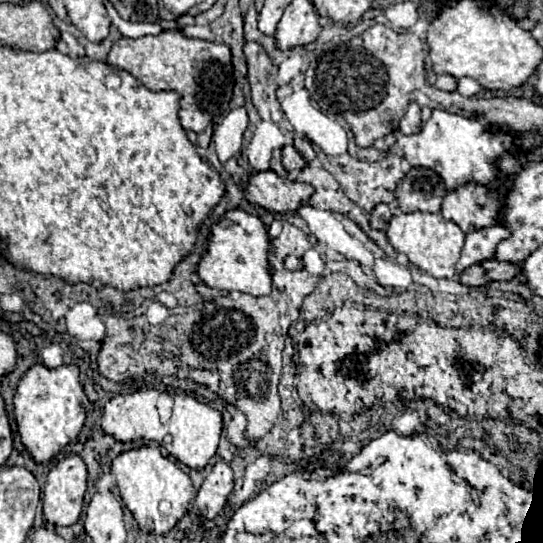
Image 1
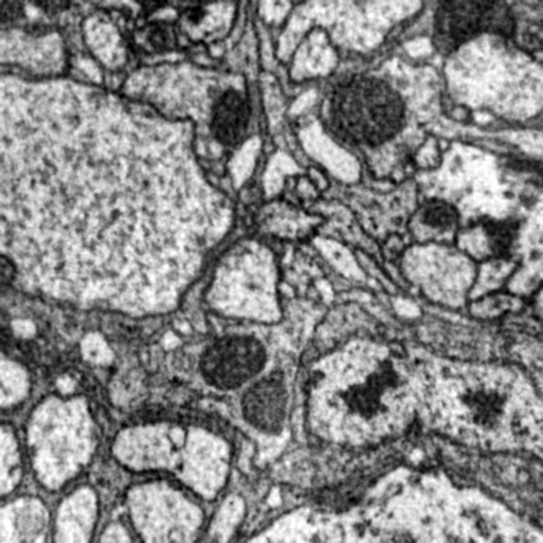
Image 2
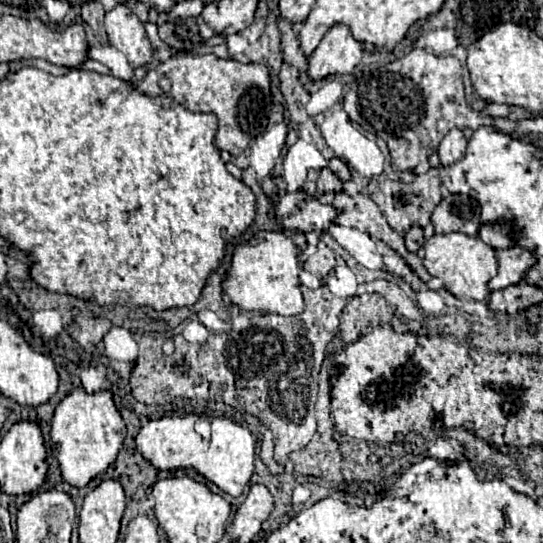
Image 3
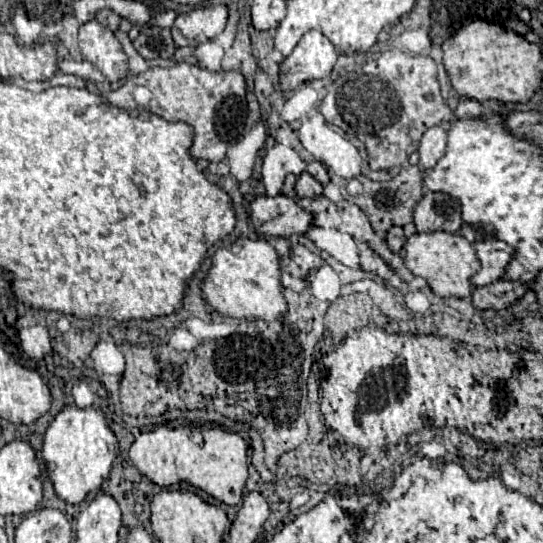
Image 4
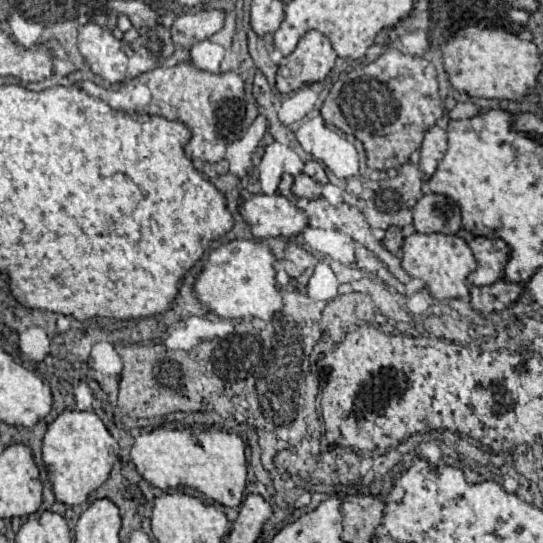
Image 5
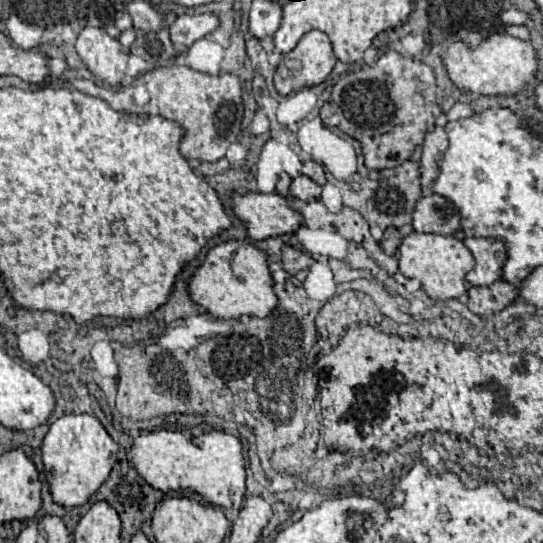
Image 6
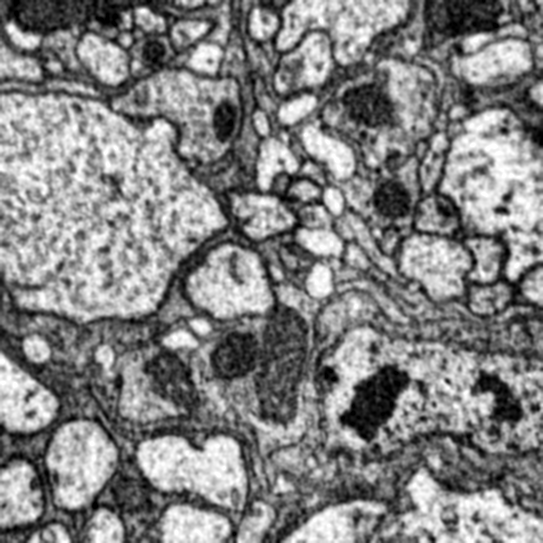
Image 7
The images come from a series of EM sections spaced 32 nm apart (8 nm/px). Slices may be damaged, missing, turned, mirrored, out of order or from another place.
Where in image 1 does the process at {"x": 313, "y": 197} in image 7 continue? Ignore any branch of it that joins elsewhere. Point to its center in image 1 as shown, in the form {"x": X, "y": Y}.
{"x": 292, "y": 159}

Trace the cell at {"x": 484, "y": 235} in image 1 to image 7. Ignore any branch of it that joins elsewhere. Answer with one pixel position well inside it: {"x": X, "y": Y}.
{"x": 488, "y": 254}

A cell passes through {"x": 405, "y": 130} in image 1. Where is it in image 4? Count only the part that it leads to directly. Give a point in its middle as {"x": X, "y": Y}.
{"x": 433, "y": 145}

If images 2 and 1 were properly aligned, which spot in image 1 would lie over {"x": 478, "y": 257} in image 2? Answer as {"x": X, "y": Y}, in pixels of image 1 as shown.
{"x": 463, "y": 225}

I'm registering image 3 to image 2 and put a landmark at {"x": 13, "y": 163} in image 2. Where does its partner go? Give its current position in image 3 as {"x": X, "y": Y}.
{"x": 38, "y": 156}

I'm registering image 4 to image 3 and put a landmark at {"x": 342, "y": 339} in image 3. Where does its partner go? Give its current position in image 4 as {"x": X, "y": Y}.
{"x": 330, "y": 341}

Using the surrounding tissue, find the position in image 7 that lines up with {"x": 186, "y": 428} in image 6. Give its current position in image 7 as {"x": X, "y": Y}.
{"x": 189, "y": 430}

